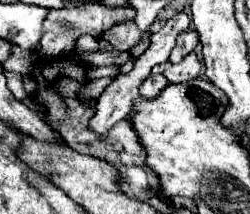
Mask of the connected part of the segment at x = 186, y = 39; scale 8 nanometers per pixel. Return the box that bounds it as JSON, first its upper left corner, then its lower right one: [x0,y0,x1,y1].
[170,30,198,62]

